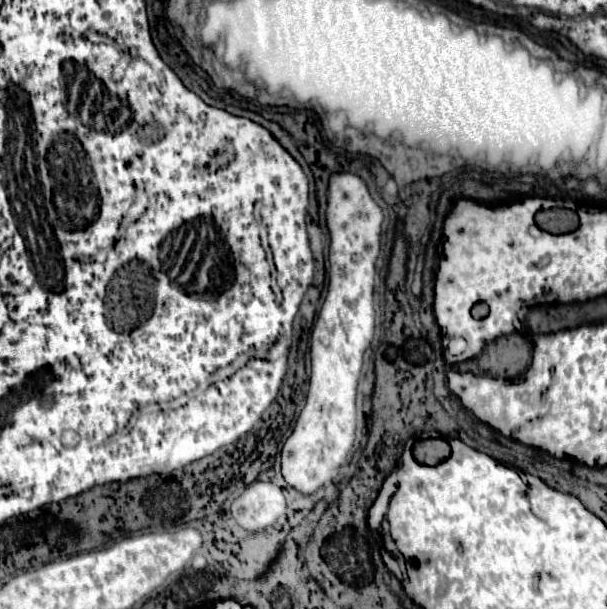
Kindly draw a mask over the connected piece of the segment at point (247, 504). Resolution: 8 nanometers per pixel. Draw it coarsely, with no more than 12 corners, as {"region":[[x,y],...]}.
{"region":[[254,481],[230,507],[246,531],[286,511],[282,489]]}

